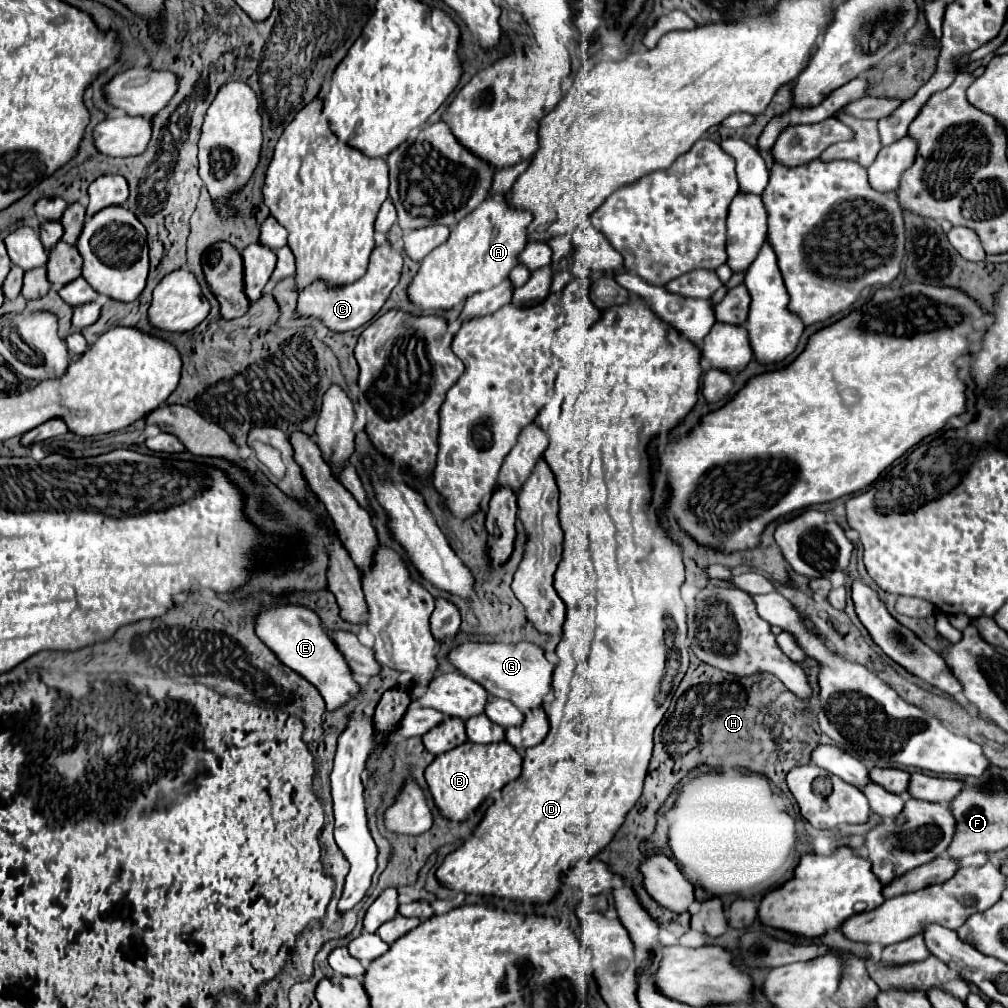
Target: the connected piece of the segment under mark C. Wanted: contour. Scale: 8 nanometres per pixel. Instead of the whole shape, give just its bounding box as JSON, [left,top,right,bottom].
[297,240,405,332]

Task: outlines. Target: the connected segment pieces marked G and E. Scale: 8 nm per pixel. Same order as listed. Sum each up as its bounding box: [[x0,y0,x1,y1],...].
[[449,642,553,710],[257,606,361,712]]

